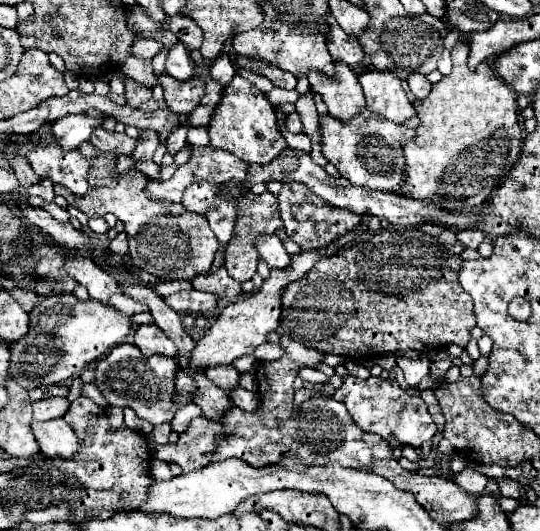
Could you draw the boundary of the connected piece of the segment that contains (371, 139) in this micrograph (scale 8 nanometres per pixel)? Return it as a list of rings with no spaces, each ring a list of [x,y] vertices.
[[[363,110],[351,120],[337,120],[329,114],[319,116],[319,132],[323,156],[339,170],[343,178],[353,182],[355,186],[395,192],[397,186],[403,182],[405,158],[401,142],[413,140],[415,130],[403,124],[393,124],[381,118],[381,114],[373,114],[371,110]]]

